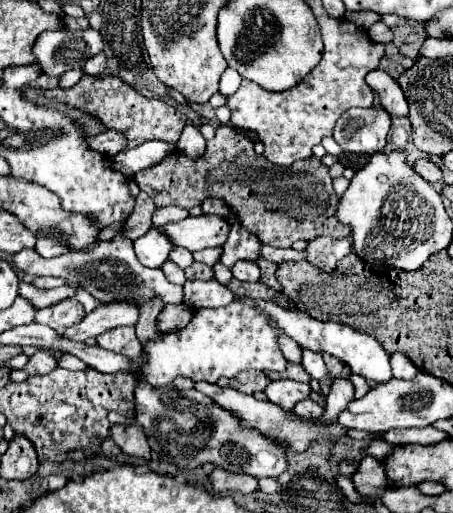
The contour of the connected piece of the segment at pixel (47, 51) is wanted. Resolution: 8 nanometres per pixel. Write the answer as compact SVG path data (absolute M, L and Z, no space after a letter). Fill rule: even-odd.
M68 30L44 32L36 40L32 52L36 62L48 76L62 76L68 70L82 68L84 62L102 52L102 36L98 30Z

